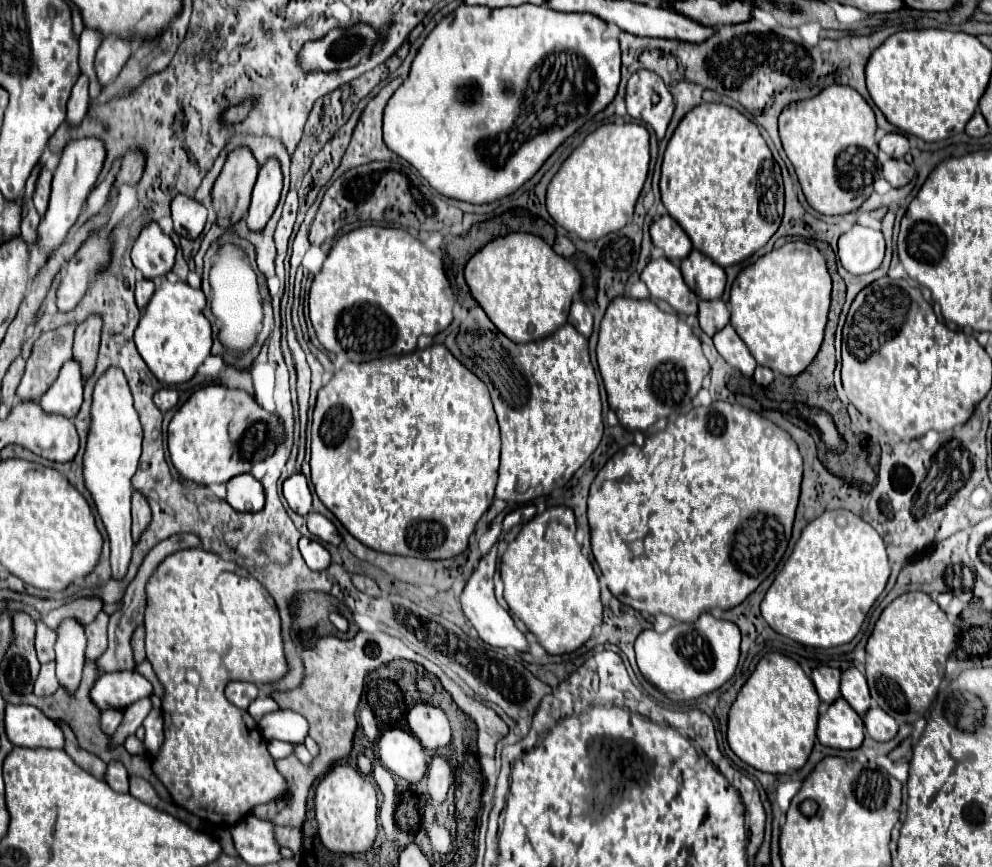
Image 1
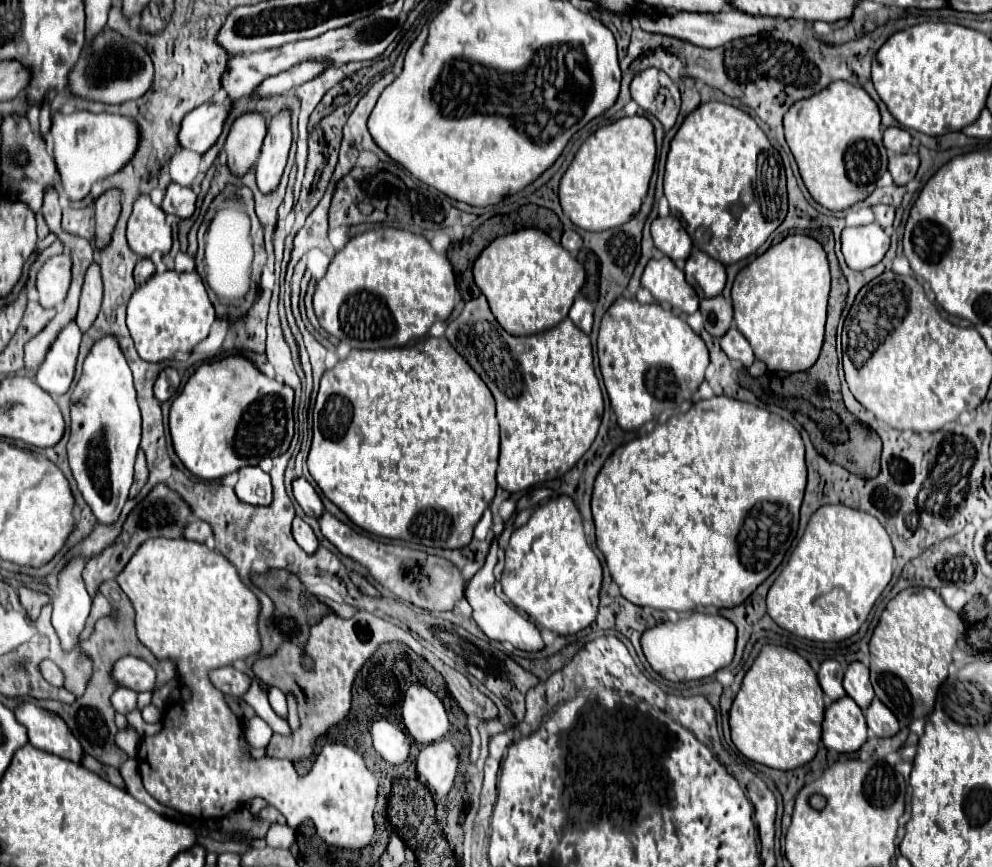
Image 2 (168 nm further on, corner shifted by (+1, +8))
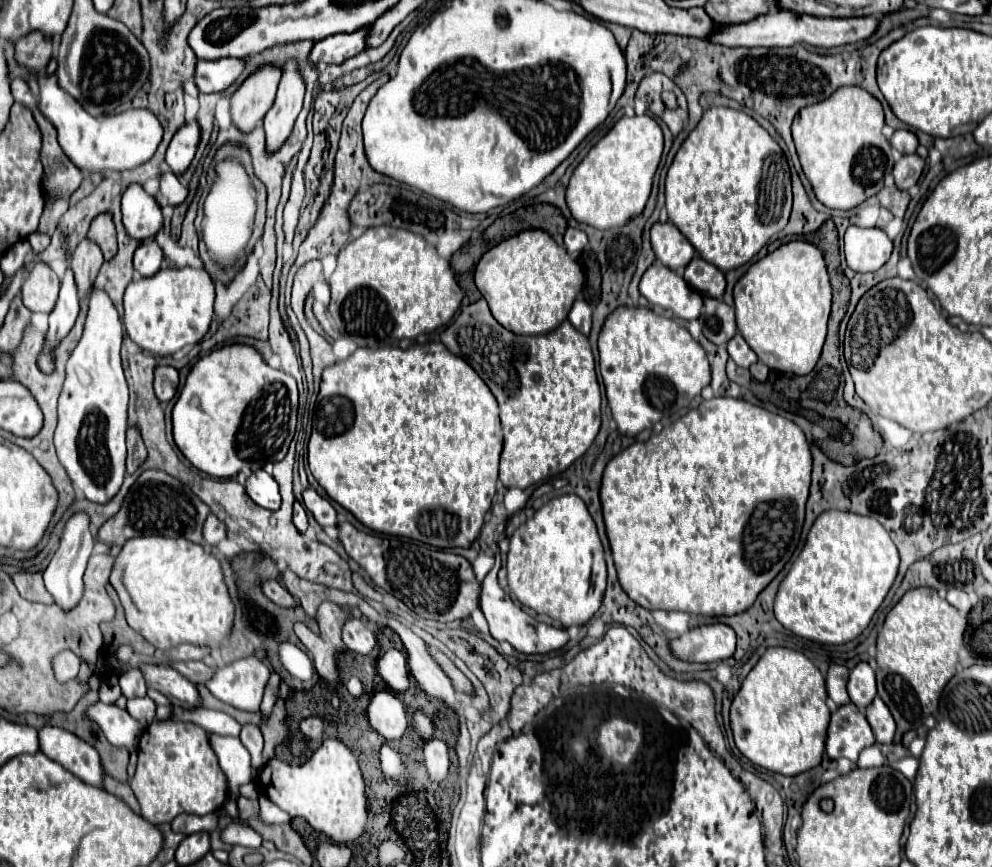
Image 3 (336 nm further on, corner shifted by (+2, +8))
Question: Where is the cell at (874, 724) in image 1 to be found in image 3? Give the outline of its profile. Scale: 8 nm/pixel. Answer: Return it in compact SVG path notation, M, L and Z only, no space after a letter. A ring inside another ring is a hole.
M876 697L870 703L870 707L866 711L866 719L868 719L878 743L892 743L892 737L896 733L896 723L894 723L890 709L886 707L886 703L880 697Z

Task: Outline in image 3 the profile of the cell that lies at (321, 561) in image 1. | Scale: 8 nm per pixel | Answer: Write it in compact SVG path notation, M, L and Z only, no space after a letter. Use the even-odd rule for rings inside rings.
M294 501L294 525L300 533L304 533L308 527L308 517L306 517L306 511L300 501Z

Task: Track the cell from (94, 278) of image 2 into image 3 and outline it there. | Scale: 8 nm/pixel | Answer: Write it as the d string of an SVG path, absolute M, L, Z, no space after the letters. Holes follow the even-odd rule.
M82 239L70 259L70 269L76 275L76 285L78 285L80 297L84 297L84 293L90 291L90 285L94 285L94 279L98 275L98 269L102 267L102 263L104 263L104 259L102 259L100 247L90 239Z

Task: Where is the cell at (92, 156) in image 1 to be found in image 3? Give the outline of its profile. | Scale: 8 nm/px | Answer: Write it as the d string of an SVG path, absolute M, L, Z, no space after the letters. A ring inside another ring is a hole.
M40 71L36 75L40 89L40 109L58 131L58 143L64 153L82 169L82 171L126 171L146 163L158 149L164 127L158 117L148 109L128 109L110 117L90 117L74 97L70 97L56 79L56 73L48 75Z

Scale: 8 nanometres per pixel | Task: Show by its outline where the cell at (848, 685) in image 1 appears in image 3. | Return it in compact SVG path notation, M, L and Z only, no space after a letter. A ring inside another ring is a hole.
M860 661L850 671L848 693L852 703L858 707L868 707L870 701L876 697L876 675L866 661Z

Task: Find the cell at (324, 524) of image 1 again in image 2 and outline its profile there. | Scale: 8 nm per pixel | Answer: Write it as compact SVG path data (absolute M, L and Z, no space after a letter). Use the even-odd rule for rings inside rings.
M323 513L319 517L321 533L347 557L355 559L363 567L369 569L369 573L391 593L395 593L399 599L405 599L421 609L427 611L449 611L453 609L455 601L463 597L463 579L461 573L455 565L449 561L443 561L441 557L427 555L423 551L415 551L411 547L401 547L401 545L385 545L379 541L373 541L371 537L355 533L349 525L341 523L335 519L331 513ZM405 557L405 559L403 559Z

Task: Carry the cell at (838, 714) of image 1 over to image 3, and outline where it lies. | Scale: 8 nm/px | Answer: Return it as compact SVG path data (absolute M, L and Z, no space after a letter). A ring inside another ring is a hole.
M850 703L842 705L836 713L832 713L826 739L826 753L830 759L846 757L856 763L860 751L870 745L874 745L874 735L858 707Z

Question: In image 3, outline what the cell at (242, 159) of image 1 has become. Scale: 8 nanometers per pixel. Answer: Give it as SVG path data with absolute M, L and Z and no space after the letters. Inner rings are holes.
M264 63L232 93L232 121L242 131L248 133L256 125L260 125L262 117L274 103L278 81L280 69L276 65Z

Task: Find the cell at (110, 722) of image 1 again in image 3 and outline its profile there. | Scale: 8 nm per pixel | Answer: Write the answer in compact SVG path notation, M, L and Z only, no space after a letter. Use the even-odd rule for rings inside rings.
M128 669L126 673L120 675L120 687L122 687L122 695L126 699L132 697L144 697L146 695L146 679L144 673L140 669Z

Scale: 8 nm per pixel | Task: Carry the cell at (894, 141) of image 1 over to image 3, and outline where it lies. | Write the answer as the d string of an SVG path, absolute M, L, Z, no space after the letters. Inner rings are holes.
M900 129L900 131L894 131L890 143L892 143L892 147L894 147L896 151L900 151L900 153L916 153L918 137L916 137L912 131Z

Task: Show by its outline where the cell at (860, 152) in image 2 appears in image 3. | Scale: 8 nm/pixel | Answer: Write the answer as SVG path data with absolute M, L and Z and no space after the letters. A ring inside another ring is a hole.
M842 87L834 97L820 101L818 105L808 105L798 113L798 121L792 127L794 145L816 197L830 209L854 209L864 203L868 197L876 195L884 187L884 175L892 171L894 157L888 139L882 135L884 127L884 109L882 103L860 87Z

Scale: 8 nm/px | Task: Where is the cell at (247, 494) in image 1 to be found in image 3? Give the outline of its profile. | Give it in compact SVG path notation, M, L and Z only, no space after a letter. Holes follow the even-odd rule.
M258 469L250 475L246 493L254 503L260 507L266 507L270 511L276 511L280 507L280 493L278 493L278 483L272 475L268 475L264 469Z

